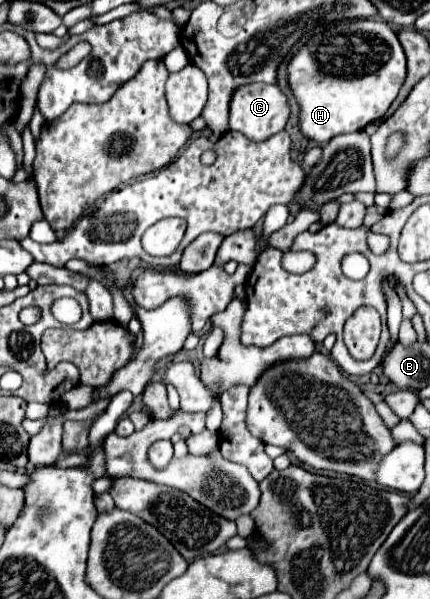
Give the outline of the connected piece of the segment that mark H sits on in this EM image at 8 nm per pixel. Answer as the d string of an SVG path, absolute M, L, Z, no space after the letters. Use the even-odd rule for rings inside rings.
M379 18L337 22L323 32L315 32L287 64L287 84L299 104L299 130L303 138L321 146L337 134L363 130L367 124L383 118L391 102L397 98L403 80L405 52L391 26Z

